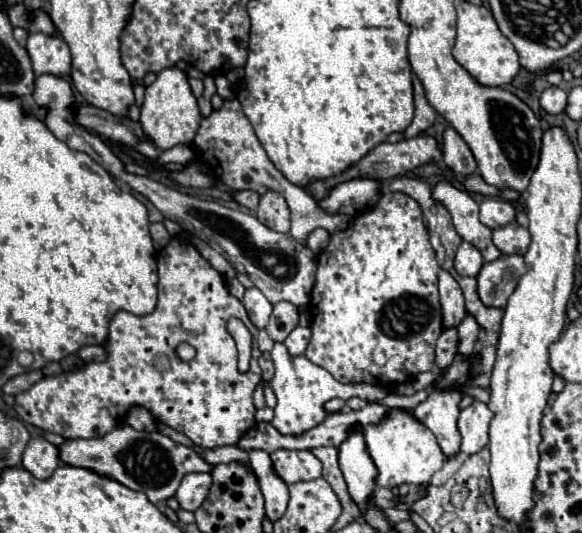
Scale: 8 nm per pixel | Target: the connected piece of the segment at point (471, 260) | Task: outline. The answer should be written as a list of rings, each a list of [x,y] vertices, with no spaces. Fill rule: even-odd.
[[[463,241],[455,255],[455,271],[459,275],[475,277],[481,271],[481,267],[483,267],[483,257],[481,257],[479,249],[475,249],[471,243]]]

